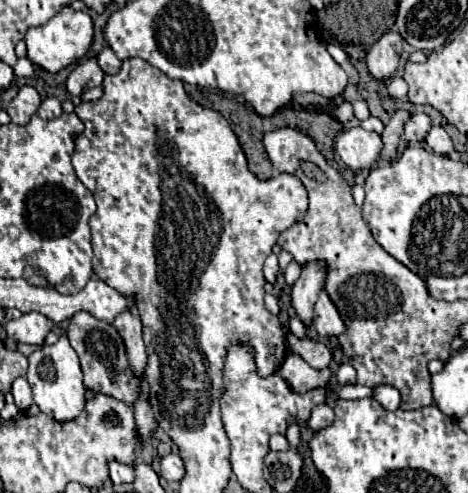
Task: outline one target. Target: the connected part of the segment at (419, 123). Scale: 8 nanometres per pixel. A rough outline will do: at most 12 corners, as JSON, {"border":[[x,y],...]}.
{"border":[[415,113],[405,123],[403,139],[423,143],[431,129],[425,113]]}

